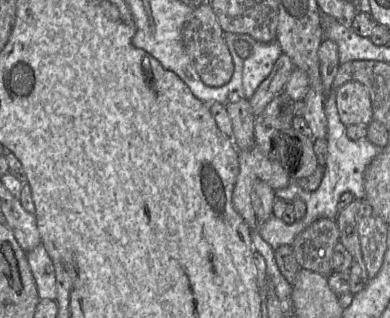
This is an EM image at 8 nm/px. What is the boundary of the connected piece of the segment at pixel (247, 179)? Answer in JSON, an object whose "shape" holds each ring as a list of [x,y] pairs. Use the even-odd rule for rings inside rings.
{"shape":[[[256,145],[250,150],[238,150],[238,159],[239,173],[231,194],[232,205],[250,232],[258,231],[251,202],[254,183],[263,181],[275,191],[285,188],[290,183],[290,176],[278,161],[266,157]]]}

